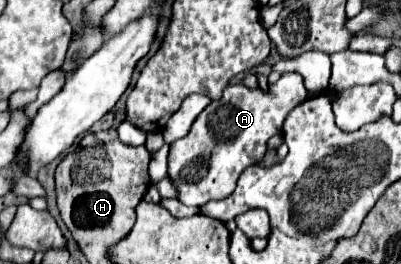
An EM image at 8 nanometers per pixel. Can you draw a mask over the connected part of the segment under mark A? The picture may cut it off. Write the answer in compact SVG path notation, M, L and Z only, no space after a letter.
M284 72L280 76L280 80L270 86L268 92L258 90L250 90L242 83L230 84L226 86L224 94L220 100L210 102L194 120L190 132L176 140L174 144L170 144L170 156L168 156L168 178L172 180L174 188L178 190L178 200L186 206L204 206L210 200L216 198L226 198L234 186L238 176L244 172L244 168L256 164L262 160L262 156L266 154L266 144L274 134L282 132L282 124L286 120L286 116L304 100L308 98L308 90L304 88L304 78L296 72Z

